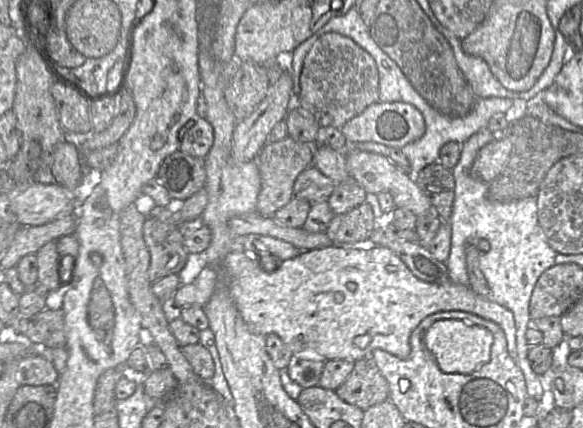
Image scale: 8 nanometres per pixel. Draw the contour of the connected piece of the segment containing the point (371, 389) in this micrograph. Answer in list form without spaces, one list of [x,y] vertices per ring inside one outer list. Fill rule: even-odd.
[[[372,358],[356,360],[345,381],[334,390],[344,402],[362,411],[388,399],[388,383]]]

